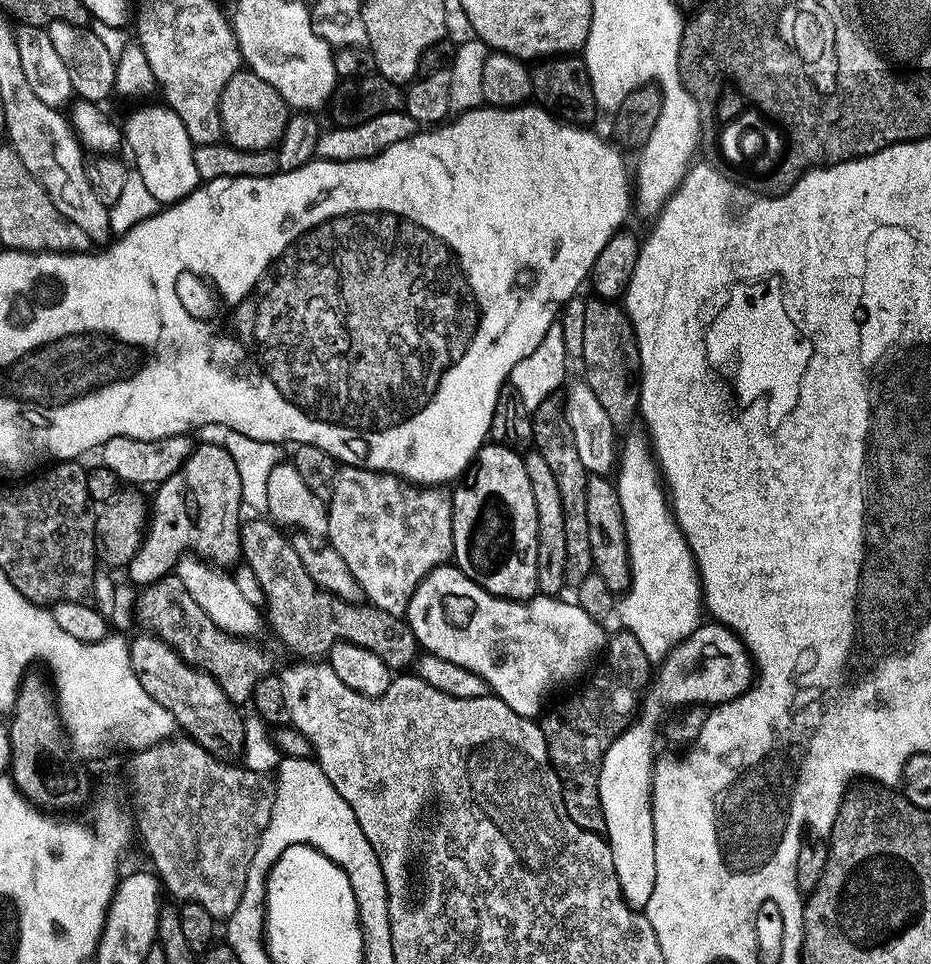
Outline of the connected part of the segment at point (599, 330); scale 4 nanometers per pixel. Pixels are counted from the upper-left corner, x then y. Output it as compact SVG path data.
M592 298L585 306L583 353L586 370L584 383L594 390L594 398L602 402L602 410L610 418L613 428L623 430L632 419L637 419L640 406L640 355L632 323L619 303Z

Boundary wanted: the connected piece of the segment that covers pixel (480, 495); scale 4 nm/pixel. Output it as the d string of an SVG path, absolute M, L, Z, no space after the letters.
M486 442L476 451L476 459L456 486L456 492L451 493L455 567L503 600L531 600L538 592L538 510L534 510L523 455L506 445Z

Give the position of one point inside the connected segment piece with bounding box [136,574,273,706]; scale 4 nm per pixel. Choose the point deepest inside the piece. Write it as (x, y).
(164, 608)

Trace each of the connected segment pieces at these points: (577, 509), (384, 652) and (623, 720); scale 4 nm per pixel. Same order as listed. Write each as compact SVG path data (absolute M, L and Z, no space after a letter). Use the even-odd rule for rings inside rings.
M552 398L547 399L531 413L531 443L535 451L540 452L542 458L546 458L546 463L549 464L555 480L558 481L558 491L562 494L562 510L566 518L566 578L564 583L574 586L594 571L590 554L590 538L586 530L586 490L584 489L586 473L578 458L578 450L572 441L572 433L569 432L563 419L558 418L558 404L554 401L555 399Z
M271 519L248 520L241 525L241 555L253 568L264 592L266 616L272 619L272 628L297 652L300 658L324 658L340 640L362 646L393 670L404 670L418 656L416 636L408 627L407 619L386 614L367 602L351 604L326 590L322 590L306 574L306 566L292 548L292 541Z
M624 629L616 632L607 639L599 661L601 664L588 682L553 716L545 715L542 720L544 736L548 739L548 759L560 779L566 810L574 823L597 834L603 833L606 826L598 794L600 763L610 742L614 742L614 738L633 719L632 704L641 703L642 695L649 687L654 672L652 662L646 658L638 638ZM600 704L612 704L608 708L608 720L601 724Z

